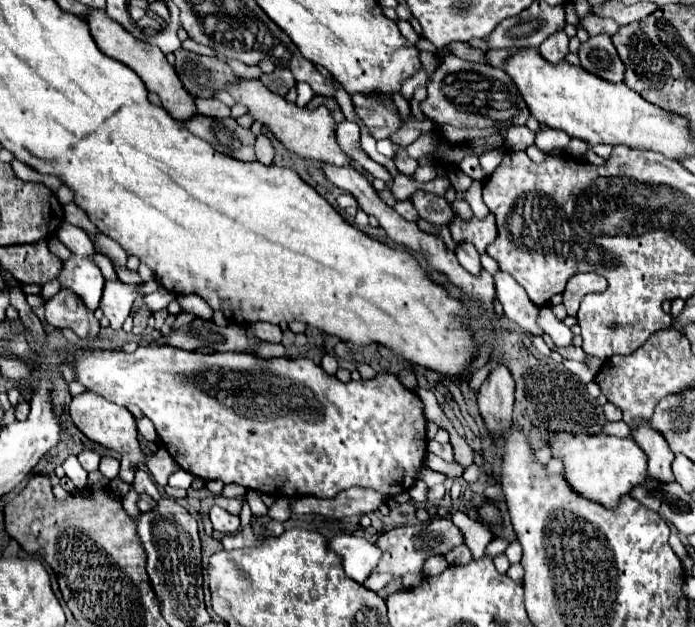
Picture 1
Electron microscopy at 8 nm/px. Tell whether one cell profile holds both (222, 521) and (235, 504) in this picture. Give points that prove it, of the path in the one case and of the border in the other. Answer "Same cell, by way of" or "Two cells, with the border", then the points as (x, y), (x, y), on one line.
Two cells, with the border (215, 504), (225, 509), (225, 511), (231, 513), (231, 515), (239, 516)

